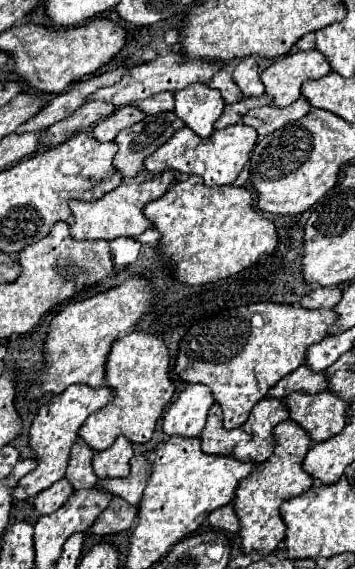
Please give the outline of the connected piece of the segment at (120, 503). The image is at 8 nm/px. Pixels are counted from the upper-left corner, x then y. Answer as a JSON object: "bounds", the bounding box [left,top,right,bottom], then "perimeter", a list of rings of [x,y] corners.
{"bounds":[89,496,139,536],"perimeter":[[[115,496],[111,500],[111,504],[103,510],[103,514],[95,520],[95,524],[91,526],[89,532],[97,534],[97,536],[105,536],[105,534],[115,534],[115,532],[127,530],[135,522],[137,510],[139,510],[137,506],[131,506],[123,498]]]}

